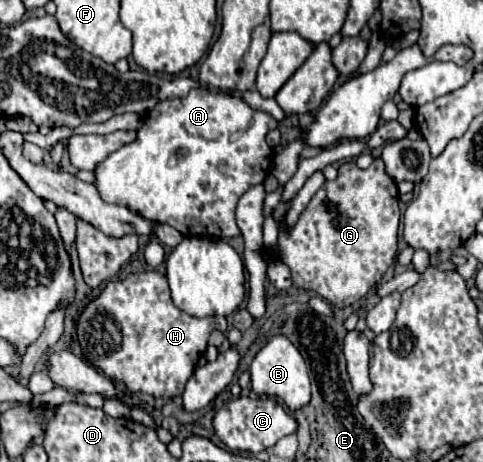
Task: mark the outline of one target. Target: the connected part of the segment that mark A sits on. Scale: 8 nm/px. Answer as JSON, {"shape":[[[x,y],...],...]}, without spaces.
{"shape":[[[203,88],[203,90],[191,90],[187,98],[175,98],[175,100],[163,100],[159,102],[145,118],[143,118],[143,124],[137,132],[137,140],[131,142],[129,146],[121,146],[121,150],[115,150],[113,154],[109,154],[109,158],[105,158],[103,162],[99,162],[95,166],[95,188],[99,192],[99,196],[105,200],[105,202],[111,202],[111,204],[119,204],[119,206],[127,206],[129,210],[141,214],[143,218],[147,220],[157,220],[157,222],[163,222],[163,224],[169,224],[173,226],[175,230],[179,230],[183,236],[213,236],[213,238],[233,238],[239,234],[239,228],[235,224],[235,206],[237,206],[237,200],[253,186],[261,184],[265,178],[267,178],[267,172],[271,168],[271,148],[267,146],[265,142],[265,134],[269,130],[277,128],[277,122],[265,114],[265,112],[259,112],[259,110],[253,110],[249,108],[241,98],[233,98],[225,92],[217,92],[217,90],[209,90],[209,88]]]}

